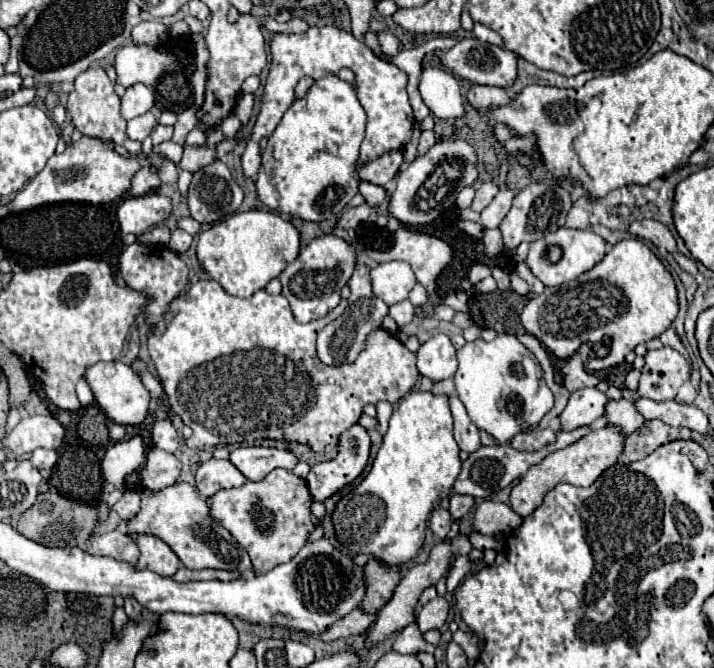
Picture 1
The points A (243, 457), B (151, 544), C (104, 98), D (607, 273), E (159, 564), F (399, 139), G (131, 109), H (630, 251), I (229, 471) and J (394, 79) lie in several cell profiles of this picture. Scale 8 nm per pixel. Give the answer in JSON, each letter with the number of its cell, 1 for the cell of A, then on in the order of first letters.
{"A":1,"B":2,"C":3,"D":4,"E":2,"F":5,"G":6,"H":4,"I":7,"J":5}

